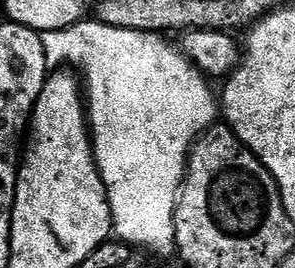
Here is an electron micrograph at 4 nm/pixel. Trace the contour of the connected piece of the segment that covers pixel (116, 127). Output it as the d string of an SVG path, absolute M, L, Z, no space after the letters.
M84 20L79 23L75 34L75 58L83 65L82 81L85 83L85 105L89 115L89 128L93 133L95 158L99 163L99 175L107 186L107 199L111 205L111 221L113 230L122 241L132 247L144 246L147 250L172 250L175 244L175 208L179 204L179 196L187 177L189 155L197 141L204 132L216 125L217 115L221 106L217 101L217 94L211 91L212 83L206 74L195 66L194 62L183 53L178 45L166 42L163 34L146 34L125 28L113 28L98 20Z

